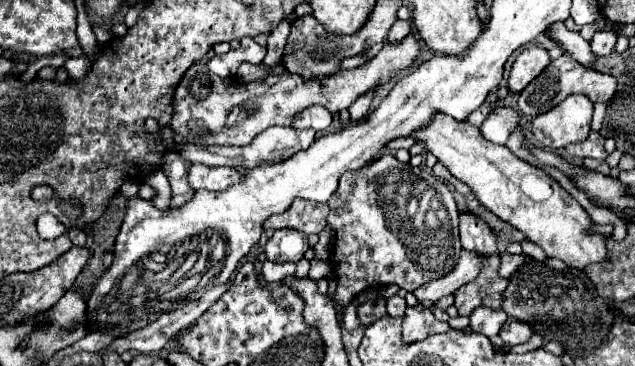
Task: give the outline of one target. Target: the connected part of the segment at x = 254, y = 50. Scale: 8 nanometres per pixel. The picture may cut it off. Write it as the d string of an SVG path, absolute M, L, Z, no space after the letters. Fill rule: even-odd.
M244 38L242 46L238 48L240 62L250 62L250 64L260 64L264 58L264 48L258 46L252 38Z

